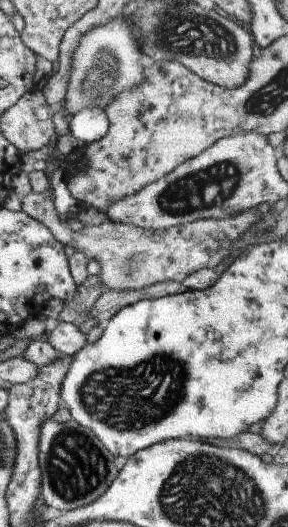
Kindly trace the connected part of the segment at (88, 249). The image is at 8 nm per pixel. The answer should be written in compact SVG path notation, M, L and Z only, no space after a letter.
M30 193L20 202L22 211L44 223L63 246L71 246L88 259L93 258L99 263L99 280L107 290L137 290L167 281L181 283L197 270L213 269L231 254L231 244L251 230L263 215L263 209L258 208L230 218L201 218L167 230L151 230L133 224L106 221L97 226L85 226L75 232L69 225L61 222L63 216L59 215L53 200L49 200L47 194Z

